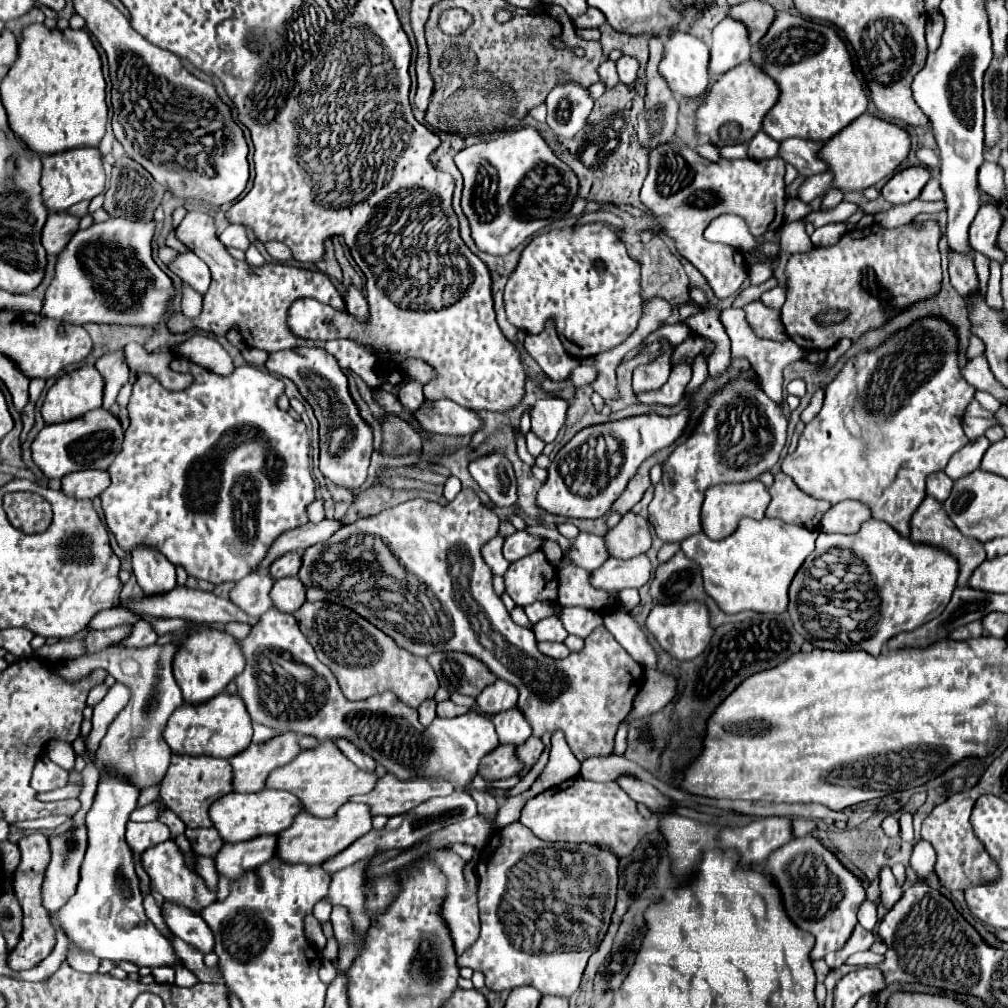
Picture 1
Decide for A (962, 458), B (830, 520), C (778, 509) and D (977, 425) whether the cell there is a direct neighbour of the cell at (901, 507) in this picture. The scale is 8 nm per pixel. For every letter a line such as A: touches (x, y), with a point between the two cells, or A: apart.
A: touches (954, 453)
B: touches (856, 500)
C: touches (805, 492)
D: touches (963, 428)

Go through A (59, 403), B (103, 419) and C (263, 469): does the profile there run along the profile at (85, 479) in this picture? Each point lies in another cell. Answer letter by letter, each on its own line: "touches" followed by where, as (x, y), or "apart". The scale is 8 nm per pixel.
A: apart
B: touches (83, 470)
C: touches (109, 482)

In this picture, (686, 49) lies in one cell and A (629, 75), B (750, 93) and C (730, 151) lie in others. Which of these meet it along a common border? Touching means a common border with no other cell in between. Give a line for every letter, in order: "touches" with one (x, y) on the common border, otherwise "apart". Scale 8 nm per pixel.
A: apart
B: touches (707, 88)
C: apart

